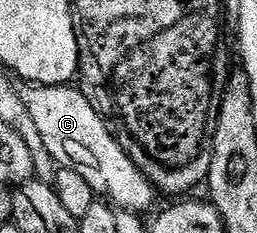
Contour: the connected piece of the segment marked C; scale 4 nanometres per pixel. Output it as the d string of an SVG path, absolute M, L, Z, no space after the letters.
M46 84L23 89L24 105L30 118L34 118L34 126L38 126L38 134L42 134L42 142L53 161L82 174L97 197L111 202L125 213L144 214L155 202L157 189L148 180L145 169L140 169L135 164L137 161L118 146L108 129L109 121L103 120L96 113L95 106L72 87L76 86Z

